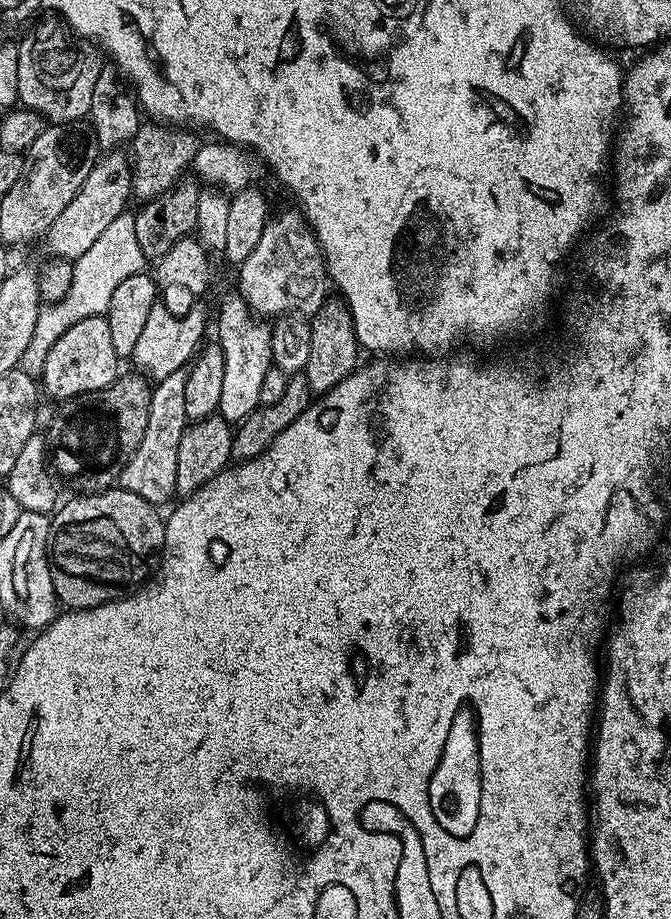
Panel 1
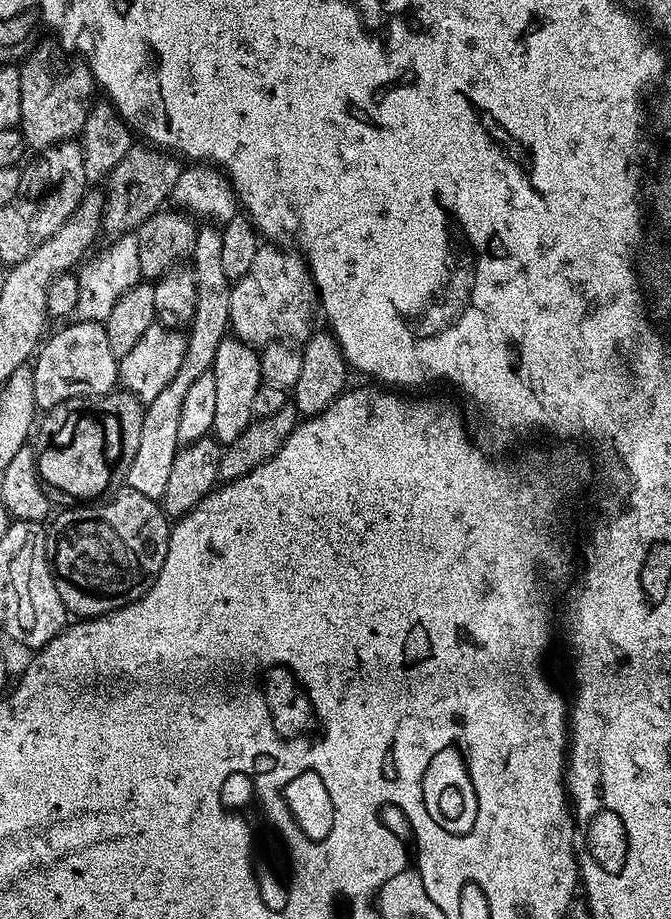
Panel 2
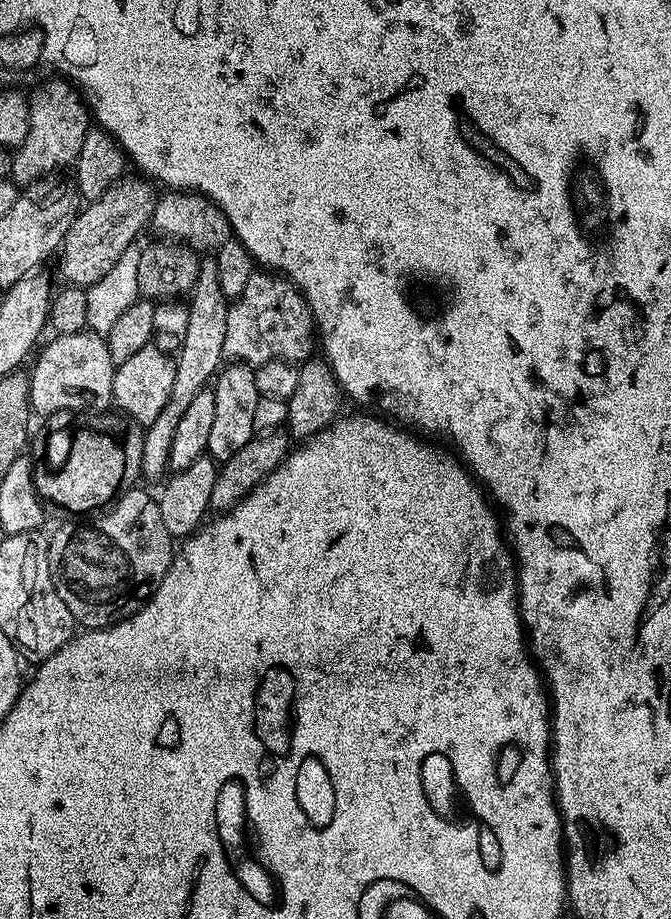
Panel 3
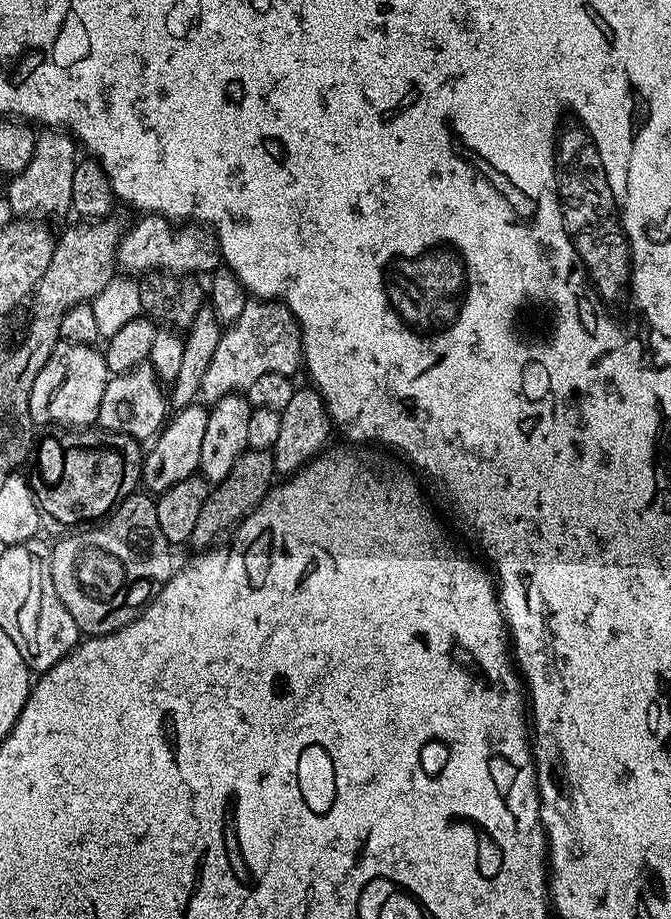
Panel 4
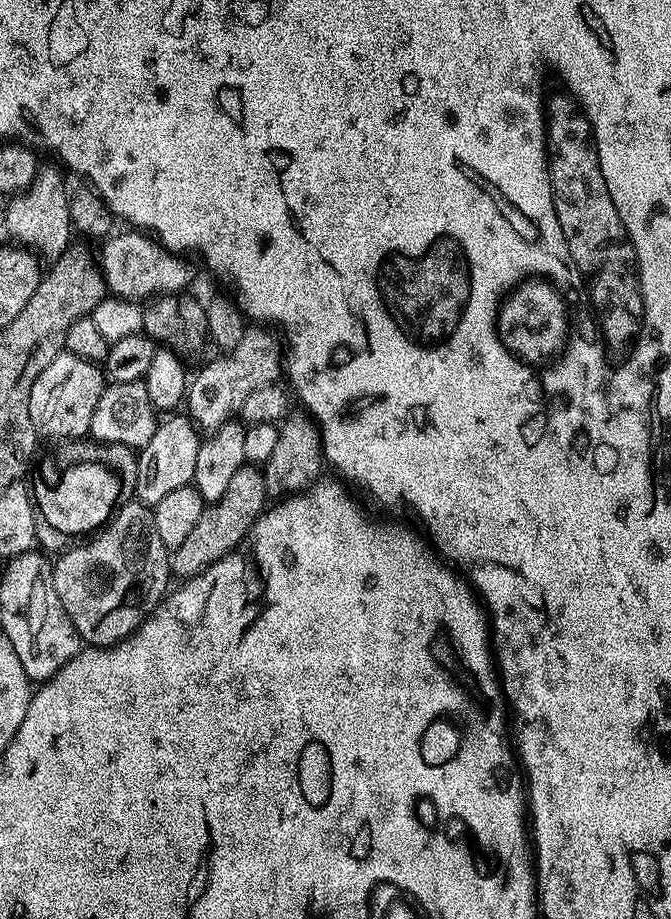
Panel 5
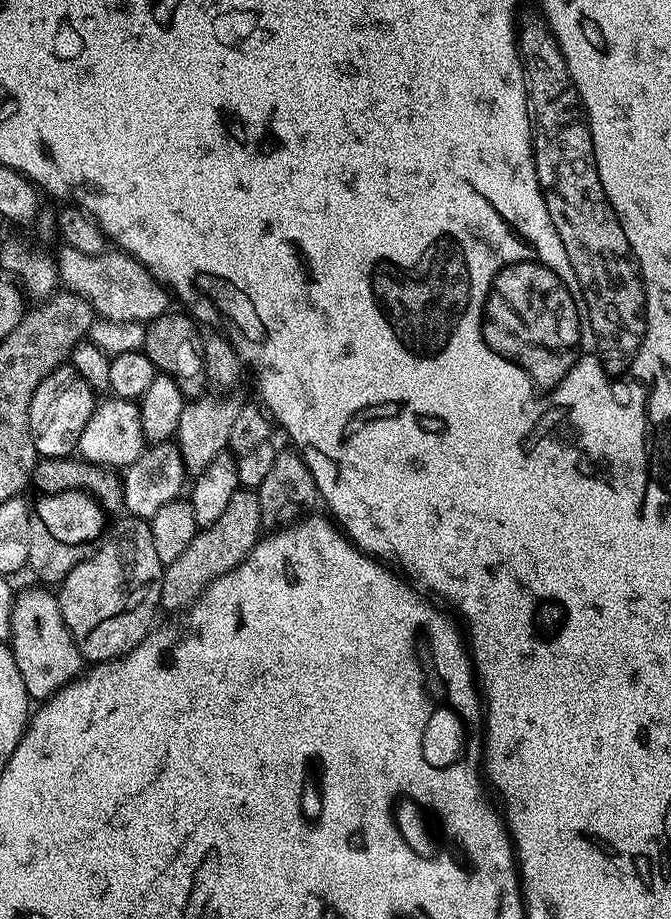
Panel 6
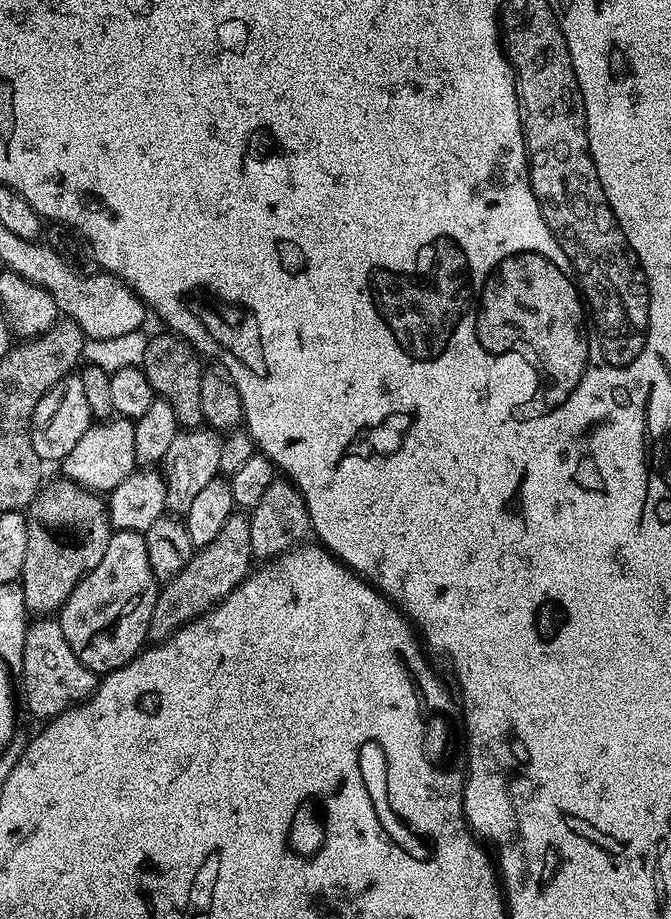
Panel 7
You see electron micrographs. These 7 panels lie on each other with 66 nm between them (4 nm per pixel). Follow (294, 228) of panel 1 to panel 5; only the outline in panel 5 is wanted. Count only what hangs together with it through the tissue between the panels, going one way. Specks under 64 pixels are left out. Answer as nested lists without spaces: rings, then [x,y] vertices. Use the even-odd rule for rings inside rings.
[[[249,327],[235,349],[221,355],[221,360],[212,360],[209,364],[202,365],[200,373],[193,380],[191,377],[186,388],[186,412],[192,423],[201,429],[219,429],[231,417],[228,415],[239,409],[250,391],[267,381],[272,376],[271,372],[276,372],[279,368],[281,371],[282,348],[278,340],[277,344],[270,333]]]

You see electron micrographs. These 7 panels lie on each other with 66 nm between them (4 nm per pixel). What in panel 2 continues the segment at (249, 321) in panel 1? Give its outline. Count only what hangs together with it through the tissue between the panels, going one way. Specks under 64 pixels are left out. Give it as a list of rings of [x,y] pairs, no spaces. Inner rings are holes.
[[[226,338],[218,346],[218,354],[214,354],[212,376],[216,384],[217,400],[214,409],[214,426],[211,435],[227,446],[236,441],[253,422],[254,394],[262,382],[260,373],[260,352],[243,340]]]

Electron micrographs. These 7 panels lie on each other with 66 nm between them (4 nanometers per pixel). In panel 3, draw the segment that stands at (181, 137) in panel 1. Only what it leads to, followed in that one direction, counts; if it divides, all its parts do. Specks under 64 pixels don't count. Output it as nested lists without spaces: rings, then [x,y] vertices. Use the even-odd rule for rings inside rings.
[[[128,174],[117,180],[106,194],[102,194],[102,198],[91,201],[88,209],[77,215],[58,252],[60,276],[65,285],[90,286],[101,280],[110,272],[114,262],[118,262],[121,254],[137,243],[136,235],[151,225],[158,192],[147,179],[136,176]]]

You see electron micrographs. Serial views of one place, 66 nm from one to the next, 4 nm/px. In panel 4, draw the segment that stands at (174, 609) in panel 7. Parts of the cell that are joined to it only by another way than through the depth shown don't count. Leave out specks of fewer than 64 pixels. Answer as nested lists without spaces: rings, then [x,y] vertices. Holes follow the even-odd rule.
[[[246,450],[243,452],[234,462],[234,466],[230,466],[230,474],[226,474],[221,484],[215,485],[209,491],[202,510],[198,510],[198,520],[194,522],[190,544],[193,544],[196,550],[207,549],[215,541],[212,540],[215,536],[222,535],[224,531],[227,533],[229,529],[239,524],[268,495],[270,485],[273,483],[272,476],[274,477],[274,469],[271,451]]]

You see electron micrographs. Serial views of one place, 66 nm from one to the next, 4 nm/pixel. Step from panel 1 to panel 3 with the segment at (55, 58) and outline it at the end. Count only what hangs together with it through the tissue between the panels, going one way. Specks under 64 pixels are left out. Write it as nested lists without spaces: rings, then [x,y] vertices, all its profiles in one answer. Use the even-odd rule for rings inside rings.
[[[52,78],[31,94],[29,133],[12,156],[10,180],[17,186],[27,186],[51,177],[59,168],[75,165],[82,142],[90,130],[90,113],[81,93],[67,79]]]

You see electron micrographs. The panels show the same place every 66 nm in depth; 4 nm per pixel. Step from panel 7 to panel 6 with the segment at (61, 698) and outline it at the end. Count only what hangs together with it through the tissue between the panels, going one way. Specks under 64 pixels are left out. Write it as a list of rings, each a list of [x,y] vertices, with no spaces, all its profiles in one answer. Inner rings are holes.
[[[35,587],[15,593],[10,647],[18,662],[18,670],[26,682],[29,697],[33,701],[43,702],[81,675],[82,657],[62,618],[59,599],[53,593],[51,596],[47,587]]]

